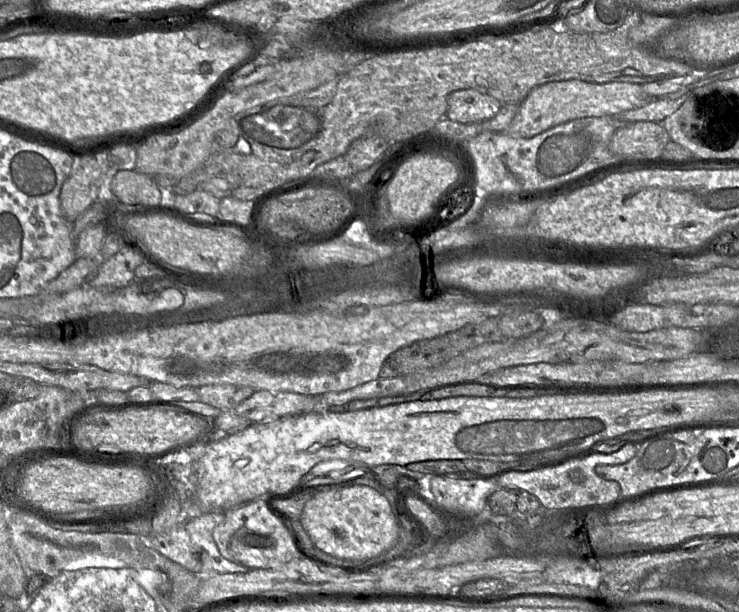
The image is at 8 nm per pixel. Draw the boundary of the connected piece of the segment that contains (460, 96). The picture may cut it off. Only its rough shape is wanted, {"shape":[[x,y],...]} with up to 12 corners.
{"shape":[[475,89],[448,95],[446,117],[462,124],[493,118],[502,103]]}

